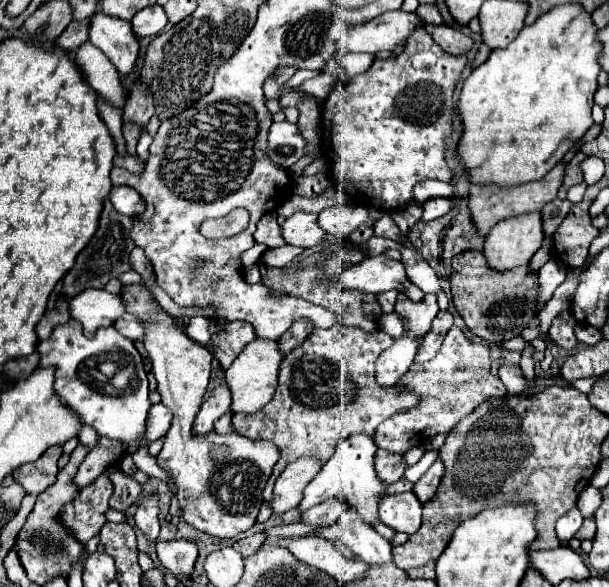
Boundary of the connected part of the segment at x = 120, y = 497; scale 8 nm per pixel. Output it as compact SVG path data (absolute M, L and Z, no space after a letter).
M117 466L109 468L109 474L111 474L111 482L115 486L115 492L111 496L111 508L113 510L119 510L119 512L125 512L129 506L133 504L139 504L141 500L141 484L135 484L135 480L131 480L131 476L123 474Z

